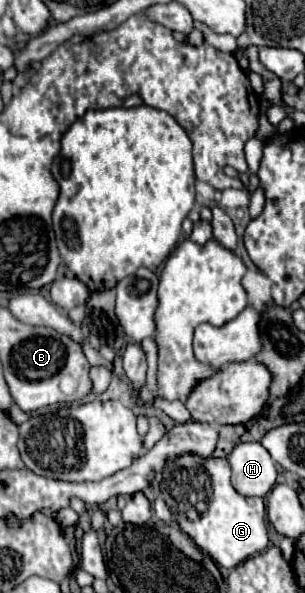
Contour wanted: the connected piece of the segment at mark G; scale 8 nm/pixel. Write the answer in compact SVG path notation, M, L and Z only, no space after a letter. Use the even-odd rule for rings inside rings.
M186 453L168 459L162 469L160 491L178 527L218 565L234 569L248 557L266 551L266 505L262 497L244 497L232 487L230 463L226 457L200 457Z

